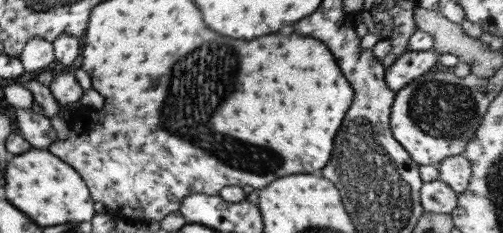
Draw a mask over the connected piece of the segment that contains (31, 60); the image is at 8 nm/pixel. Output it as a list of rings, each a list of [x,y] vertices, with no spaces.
[[[40,37],[28,39],[18,58],[26,76],[35,76],[47,68],[54,67],[52,44]]]

